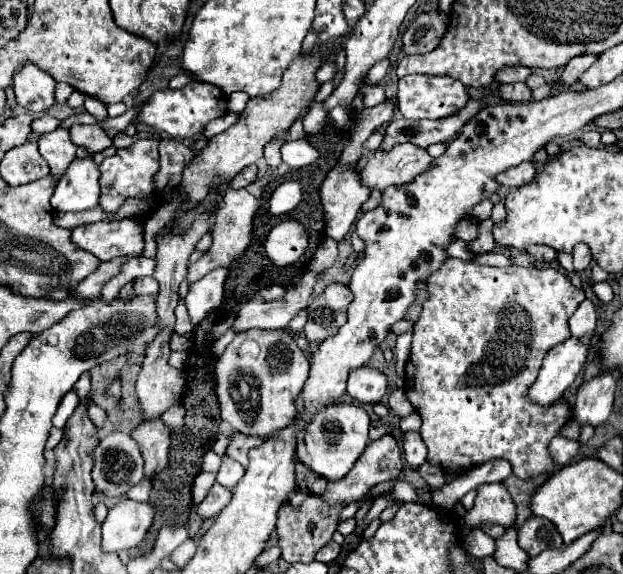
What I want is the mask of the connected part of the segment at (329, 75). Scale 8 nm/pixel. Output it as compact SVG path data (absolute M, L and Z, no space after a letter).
M326 62L326 64L316 72L316 80L318 80L320 84L324 84L324 82L332 80L334 74L336 74L336 64L334 64L334 62Z

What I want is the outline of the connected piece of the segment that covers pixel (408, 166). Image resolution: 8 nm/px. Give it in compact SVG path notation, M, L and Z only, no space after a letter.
M398 144L390 152L374 152L368 164L362 168L362 182L378 192L384 188L410 184L420 172L426 172L432 166L432 156L414 146L414 144Z

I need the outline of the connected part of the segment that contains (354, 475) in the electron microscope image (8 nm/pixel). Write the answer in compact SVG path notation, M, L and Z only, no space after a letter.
M382 436L376 442L370 442L370 446L364 450L364 456L360 456L360 460L356 460L356 468L352 468L352 472L348 472L348 476L344 476L344 480L336 480L336 482L328 482L326 490L320 494L322 500L326 500L328 504L352 504L358 502L372 486L380 484L380 482L388 482L388 480L396 480L402 474L402 448L400 444L390 436Z

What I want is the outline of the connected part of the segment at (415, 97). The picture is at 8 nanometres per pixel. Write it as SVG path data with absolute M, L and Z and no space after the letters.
M404 76L398 84L398 108L404 118L446 118L466 102L466 88L450 76Z

